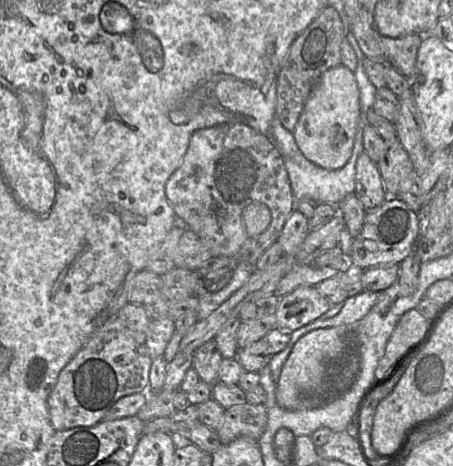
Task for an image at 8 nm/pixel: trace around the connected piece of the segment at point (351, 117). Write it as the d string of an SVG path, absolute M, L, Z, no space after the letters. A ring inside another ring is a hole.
M343 65L327 70L307 98L293 131L304 157L326 169L339 169L349 161L361 114L359 88L354 72Z

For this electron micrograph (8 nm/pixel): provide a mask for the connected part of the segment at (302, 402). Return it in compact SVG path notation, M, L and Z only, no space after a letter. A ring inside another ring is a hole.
M337 326L332 328L319 328L304 334L292 348L285 364L283 365L278 382L276 383L276 401L278 405L287 410L313 409L330 402L320 402L317 395L320 393L320 384L324 371L333 363L341 351L348 345L350 326Z

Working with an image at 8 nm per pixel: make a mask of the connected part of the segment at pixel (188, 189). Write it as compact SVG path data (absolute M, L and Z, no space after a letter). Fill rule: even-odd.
M243 123L222 124L195 131L180 166L165 184L165 195L175 215L187 223L188 229L205 240L214 257L233 257L252 267L264 251L277 241L287 219L295 210L295 199L280 151L269 134L261 134ZM252 202L266 205L271 212L269 226L257 237L248 236L242 220L244 208Z

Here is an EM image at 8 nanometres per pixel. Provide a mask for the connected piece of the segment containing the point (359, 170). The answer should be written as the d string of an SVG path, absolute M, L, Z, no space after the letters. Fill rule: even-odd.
M363 152L356 162L356 181L354 193L366 210L381 205L389 196L384 188L377 163Z

